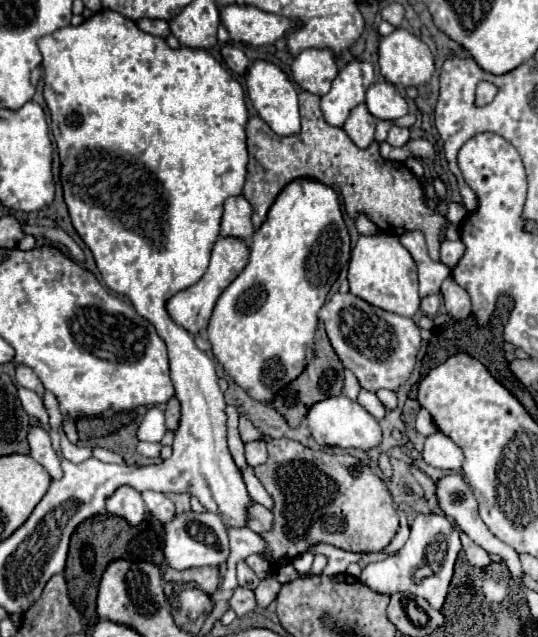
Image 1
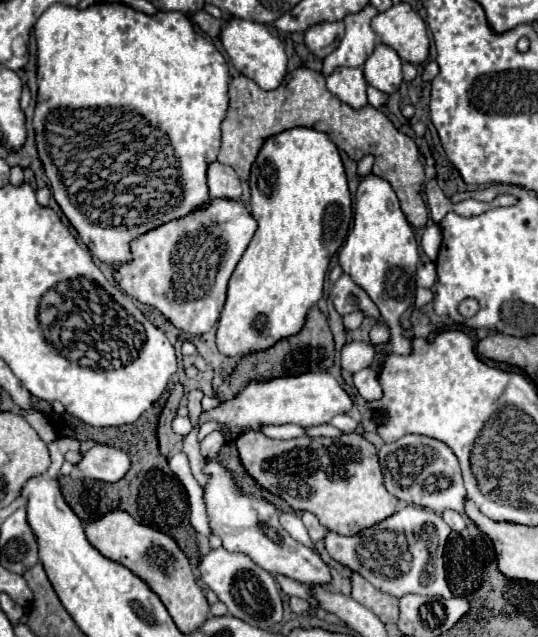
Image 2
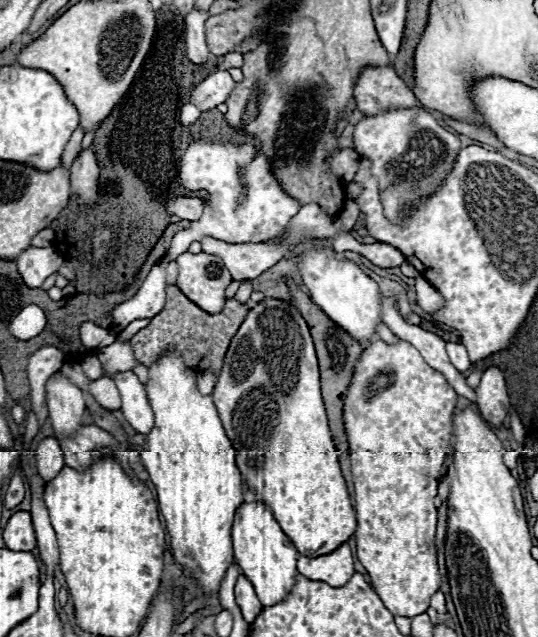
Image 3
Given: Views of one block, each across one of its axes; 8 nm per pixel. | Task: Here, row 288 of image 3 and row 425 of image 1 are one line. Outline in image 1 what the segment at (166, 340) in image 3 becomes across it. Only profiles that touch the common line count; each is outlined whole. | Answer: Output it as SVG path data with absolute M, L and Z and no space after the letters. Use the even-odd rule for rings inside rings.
M174 396L174 398L170 398L168 404L166 404L166 426L168 426L168 430L176 432L178 422L180 422L180 402L178 402L178 398Z

